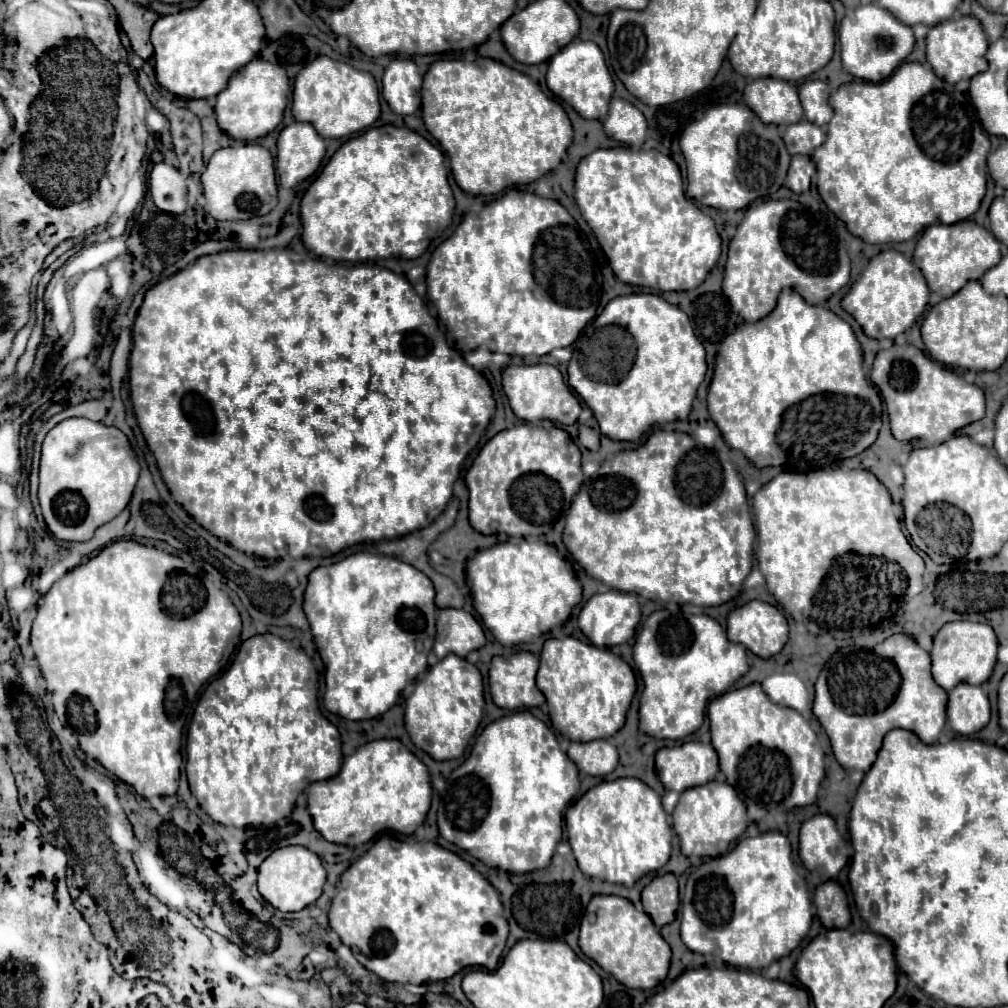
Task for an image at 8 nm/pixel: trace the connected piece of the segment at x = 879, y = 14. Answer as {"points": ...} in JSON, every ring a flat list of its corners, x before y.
{"points":[[876,4,858,6,846,12,838,28,838,40,842,50,842,66,846,72,868,82,880,82,888,78,888,74,892,74,892,70,896,70,896,66,908,58,916,44,912,28]]}

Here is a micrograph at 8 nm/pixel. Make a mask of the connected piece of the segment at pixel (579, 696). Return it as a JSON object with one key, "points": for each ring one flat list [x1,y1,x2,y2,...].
{"points":[[572,636,560,640,548,638,544,642,536,684,548,700,552,726,562,736,576,742,616,734,626,722,628,708,638,688,636,674,620,656,612,654,608,648,596,648]]}

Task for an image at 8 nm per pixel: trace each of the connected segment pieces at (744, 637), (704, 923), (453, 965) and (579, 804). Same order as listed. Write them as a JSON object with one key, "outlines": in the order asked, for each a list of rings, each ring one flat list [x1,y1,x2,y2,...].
{"outlines":[[[752,600,728,614,728,640,744,644,760,658,770,658,784,648,788,622,776,606]],[[766,832,754,838,744,838,736,844,734,850,700,864,688,876,682,898,682,942,692,952,712,954,722,962,744,970,762,970,768,968,774,960,788,956,806,938,812,924,810,894,806,882,800,880,790,854,792,848,784,834]],[[382,836,344,874,328,912,332,930,352,948,356,960,386,982,426,984,454,976,466,966,494,970,508,936,502,902,494,886,464,858,434,844]],[[638,778,600,782,566,810,566,830,580,870,590,878,634,886,644,874,662,868,672,850,672,828,660,796]]]}

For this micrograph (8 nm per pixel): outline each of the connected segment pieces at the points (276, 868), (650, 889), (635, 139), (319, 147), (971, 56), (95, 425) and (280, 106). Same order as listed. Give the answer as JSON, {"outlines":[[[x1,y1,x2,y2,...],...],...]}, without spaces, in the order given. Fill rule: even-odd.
{"outlines":[[[286,846,274,850,258,868,258,892,280,912,298,912,314,904,326,882,326,870,320,858,304,846]],[[674,874,656,876,642,890,642,906,644,912,652,918,652,922,662,928,670,924,678,910,678,880]],[[612,98,608,118,604,120,604,132,618,142,640,148,646,138,646,118,634,104]],[[292,122,280,132,276,170,280,186,294,188,310,178,322,164,326,144,308,122]],[[972,14,960,16,958,20,944,20,928,30,926,36,926,58,930,66,934,68,938,78,944,78,948,84,956,84,960,80,970,80,972,76,988,70,986,62,986,50,988,50,988,38,984,34,984,28,980,20]],[[68,418,56,424,42,444,40,508,58,540,90,540,94,530,116,518,130,502,140,474,138,458,118,428,88,418]],[[256,58,248,62,248,66,244,66,240,72,236,72,230,78,226,90,218,94,218,102,214,108,218,126,234,140,252,142,256,138,262,138,282,122,284,108,288,102,288,92,290,92,290,80,286,70,278,64,270,64,262,58]]]}

